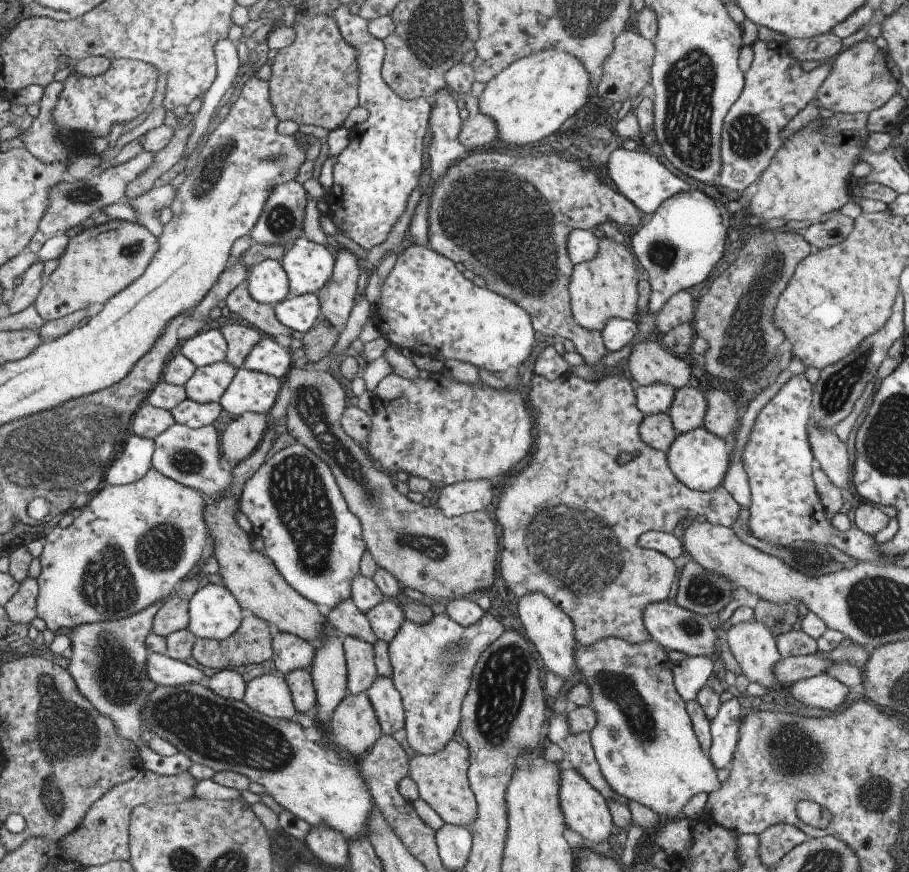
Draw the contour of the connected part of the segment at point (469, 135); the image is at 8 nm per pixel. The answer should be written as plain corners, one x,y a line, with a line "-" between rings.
466,94
464,98
466,109
469,116
462,121
461,130
459,130
459,144
467,148
481,148
487,146
490,142
496,142
497,130
495,124
489,116
481,114
477,110
477,98

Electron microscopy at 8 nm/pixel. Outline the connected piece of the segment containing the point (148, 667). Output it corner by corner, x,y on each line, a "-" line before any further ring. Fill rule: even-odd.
158,653
148,654
145,660
145,672
155,686
165,688
175,688
175,686
191,683
202,684
206,678
197,668

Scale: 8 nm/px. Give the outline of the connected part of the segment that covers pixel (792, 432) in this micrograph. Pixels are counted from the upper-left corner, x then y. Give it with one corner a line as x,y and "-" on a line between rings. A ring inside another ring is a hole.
797,374
775,392
775,396
761,408
753,422
741,452
751,496
747,528
755,538
767,540
773,546
786,548
795,543
810,543
825,548
831,544
853,562
879,563
873,537
856,527
839,532
827,522
823,514
823,506
812,480
813,454
807,442
811,394
812,385
803,374

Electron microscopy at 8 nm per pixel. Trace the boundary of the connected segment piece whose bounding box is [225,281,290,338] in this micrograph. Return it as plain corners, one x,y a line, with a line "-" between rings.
243,281
225,298
225,306
239,318
255,326
257,331
267,334
268,337
290,336
290,330
283,327
275,318
273,306
255,302

